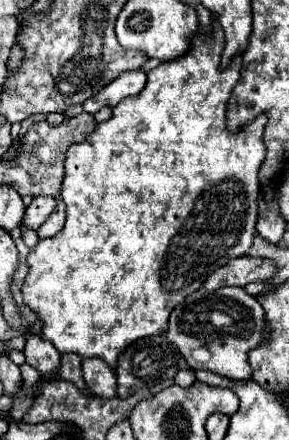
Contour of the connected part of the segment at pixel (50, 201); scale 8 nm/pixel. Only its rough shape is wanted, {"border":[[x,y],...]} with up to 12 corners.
{"border":[[34,197],[22,225],[38,229],[56,207],[54,197]]}

